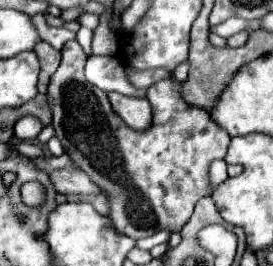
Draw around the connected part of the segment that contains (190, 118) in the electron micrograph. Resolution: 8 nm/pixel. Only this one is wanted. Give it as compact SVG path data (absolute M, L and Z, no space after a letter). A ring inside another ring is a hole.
M77 40L67 42L61 54L61 64L47 90L53 114L51 126L73 164L87 172L107 196L113 228L135 240L163 228L179 232L195 204L211 196L209 166L213 160L225 158L231 142L229 134L213 122L209 112L189 106L181 98L181 84L173 78L151 86L153 128L137 132L113 112L107 94L87 82L83 74L87 56Z

